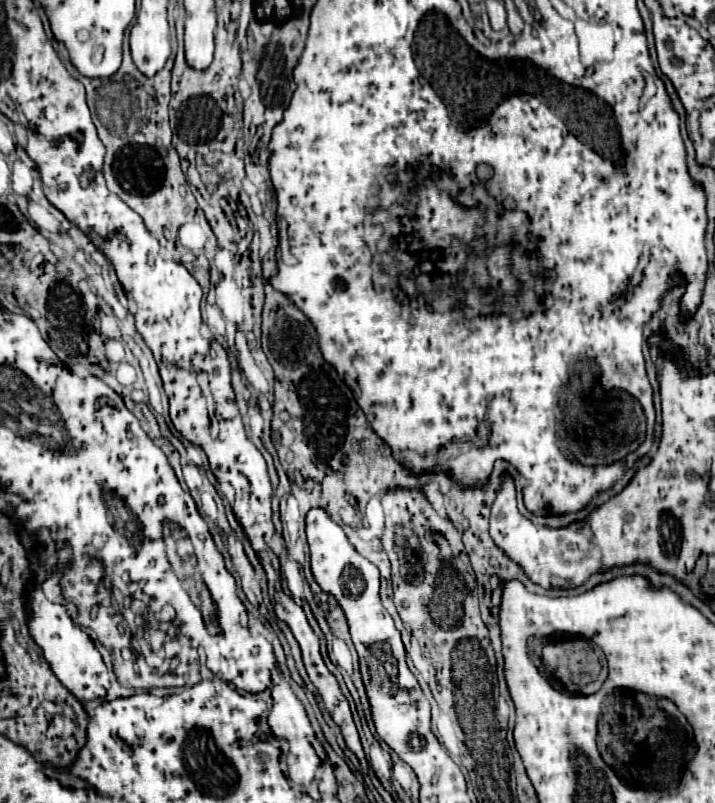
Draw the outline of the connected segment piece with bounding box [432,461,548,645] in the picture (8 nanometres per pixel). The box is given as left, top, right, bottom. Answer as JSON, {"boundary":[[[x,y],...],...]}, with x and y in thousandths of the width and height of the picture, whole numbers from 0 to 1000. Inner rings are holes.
{"boundary":[[[694,574],[691,579],[691,587],[688,587],[688,594],[685,594],[685,601],[677,604],[677,606],[666,606],[666,609],[649,609],[643,604],[638,604],[629,594],[624,592],[607,592],[604,597],[613,599],[613,609],[615,614],[621,616],[621,631],[624,631],[624,641],[627,646],[635,651],[635,656],[641,659],[641,664],[646,666],[646,674],[652,679],[652,686],[657,691],[657,701],[663,706],[663,714],[666,714],[666,721],[669,721],[669,743],[671,743],[671,761],[674,761],[674,773],[680,776],[680,781],[685,783],[685,793],[688,793],[688,801],[697,803],[697,793],[699,793],[699,783],[697,783],[697,766],[699,766],[699,748],[702,748],[702,726],[708,724],[716,724],[716,721],[724,721],[736,729],[736,733],[741,733],[744,738],[758,738],[758,741],[766,741],[761,733],[755,733],[752,729],[747,729],[736,716],[733,711],[727,709],[727,704],[716,701],[688,674],[685,664],[683,664],[683,644],[685,644],[685,631],[691,626],[691,619],[697,614],[697,606],[702,601],[702,594],[705,589],[710,589],[716,597],[719,597],[719,604],[722,604],[722,611],[724,611],[724,604],[730,606],[733,599],[730,594],[724,592],[722,584],[713,582],[713,577],[708,574]]]}

